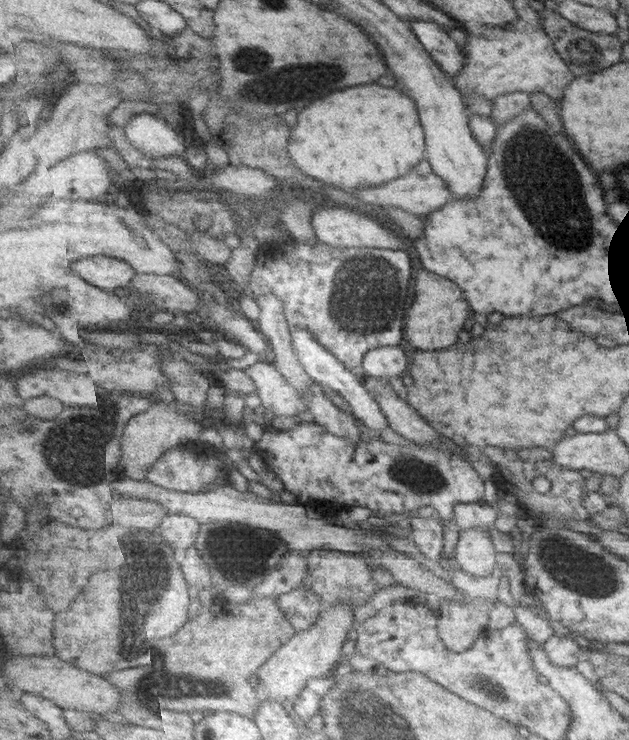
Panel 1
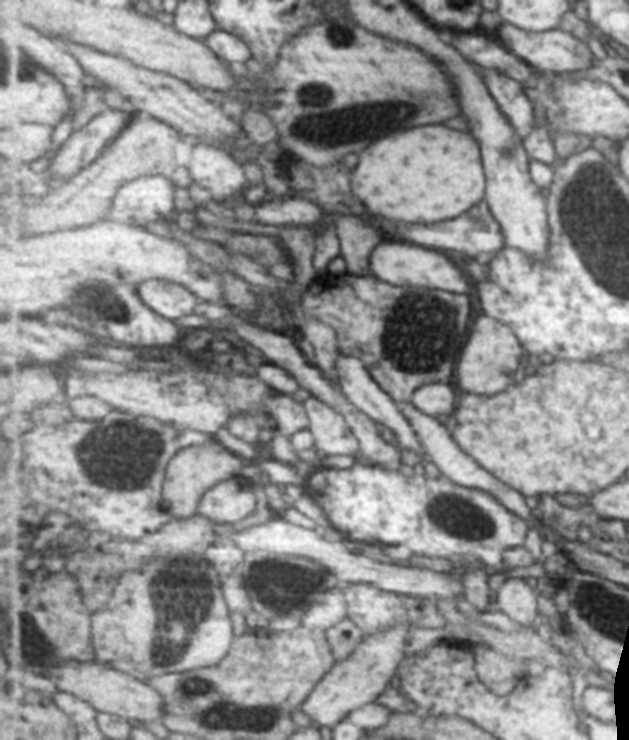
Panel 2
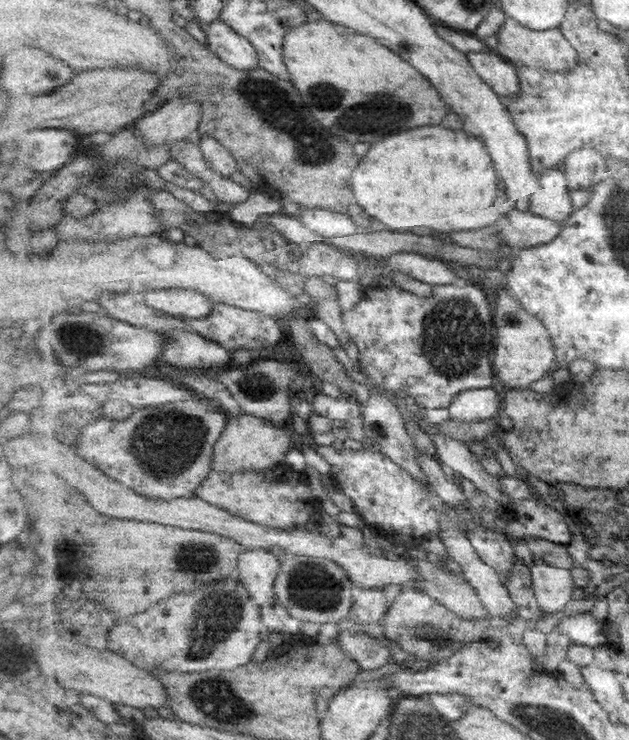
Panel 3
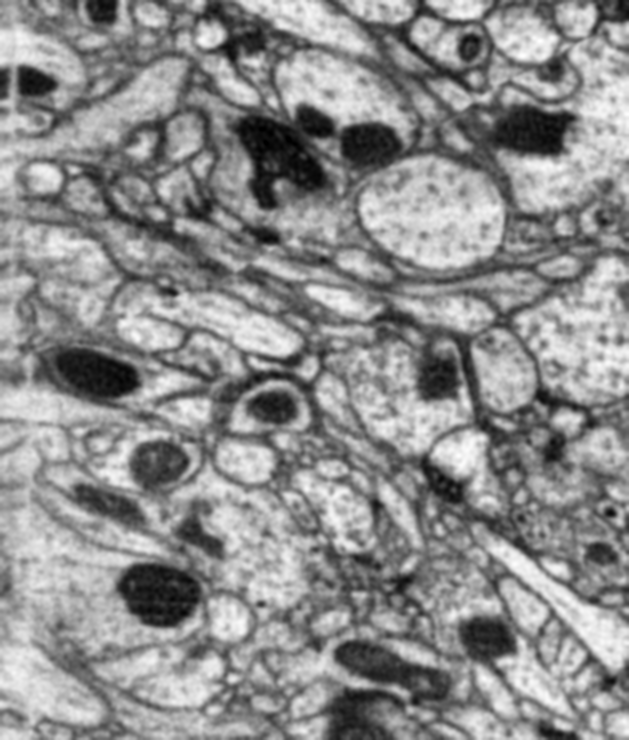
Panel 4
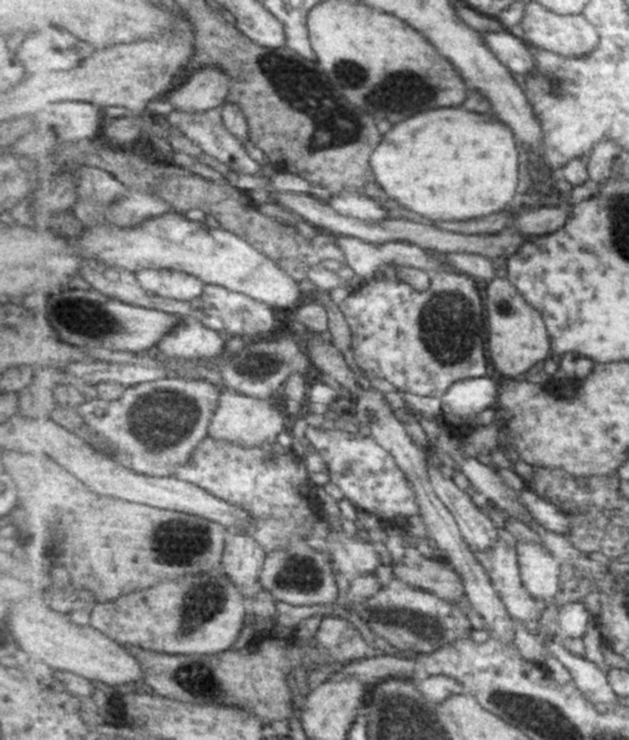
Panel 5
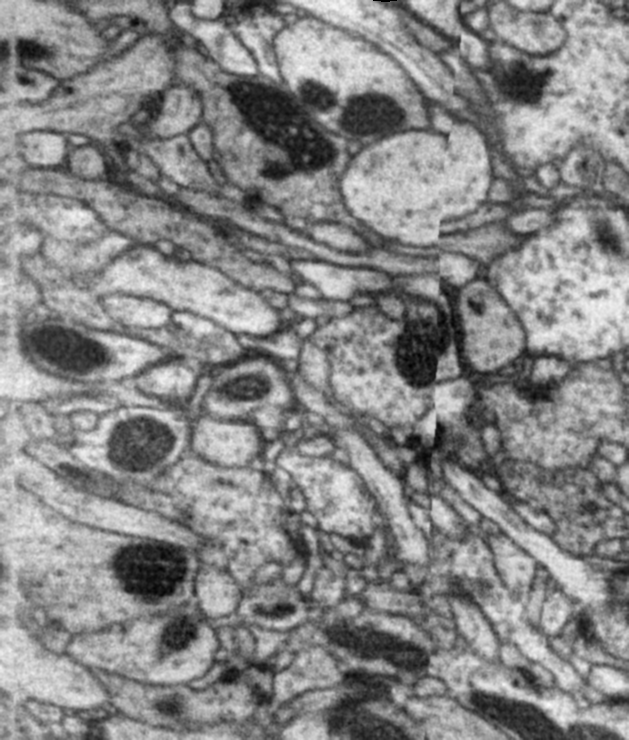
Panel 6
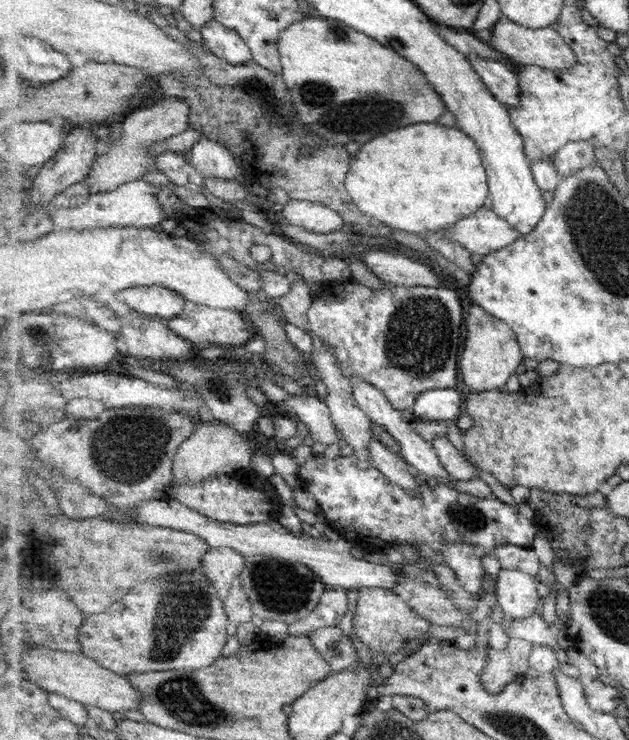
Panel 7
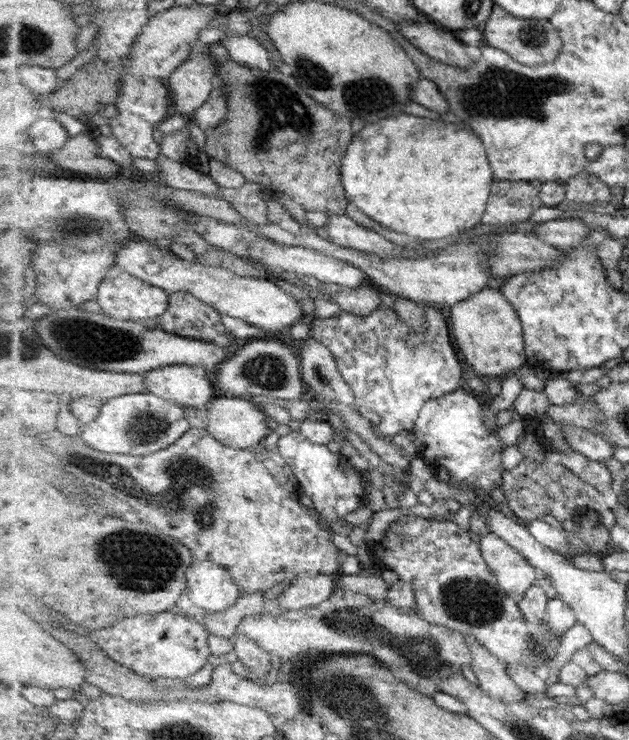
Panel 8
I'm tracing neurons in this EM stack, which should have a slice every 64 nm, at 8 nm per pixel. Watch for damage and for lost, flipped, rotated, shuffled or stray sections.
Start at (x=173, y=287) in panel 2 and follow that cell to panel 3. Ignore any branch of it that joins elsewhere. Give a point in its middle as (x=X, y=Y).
(x=188, y=304)

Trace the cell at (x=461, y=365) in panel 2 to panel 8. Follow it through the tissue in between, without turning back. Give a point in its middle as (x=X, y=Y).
(x=490, y=333)

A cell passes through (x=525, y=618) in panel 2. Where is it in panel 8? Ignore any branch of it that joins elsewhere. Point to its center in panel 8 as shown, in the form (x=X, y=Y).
(x=516, y=574)

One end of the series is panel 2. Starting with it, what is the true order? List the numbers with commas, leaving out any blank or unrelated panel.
2, 1, 7, 3, 5, 6, 4, 8

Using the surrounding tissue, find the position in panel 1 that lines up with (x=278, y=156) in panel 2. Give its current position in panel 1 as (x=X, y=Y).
(x=216, y=123)

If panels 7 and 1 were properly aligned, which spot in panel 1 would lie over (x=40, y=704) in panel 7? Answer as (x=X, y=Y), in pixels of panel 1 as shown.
(x=10, y=705)

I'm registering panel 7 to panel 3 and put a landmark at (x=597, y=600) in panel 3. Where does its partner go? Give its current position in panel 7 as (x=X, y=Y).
(x=562, y=603)

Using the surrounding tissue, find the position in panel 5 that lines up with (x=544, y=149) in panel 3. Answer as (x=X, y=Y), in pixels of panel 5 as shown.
(x=566, y=135)

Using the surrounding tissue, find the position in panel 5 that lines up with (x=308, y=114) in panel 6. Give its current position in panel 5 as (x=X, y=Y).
(x=340, y=88)

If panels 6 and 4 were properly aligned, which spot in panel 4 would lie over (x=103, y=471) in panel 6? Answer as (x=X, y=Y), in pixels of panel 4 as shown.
(x=119, y=494)

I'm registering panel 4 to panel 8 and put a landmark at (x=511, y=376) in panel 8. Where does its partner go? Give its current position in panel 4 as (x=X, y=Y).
(x=526, y=411)

